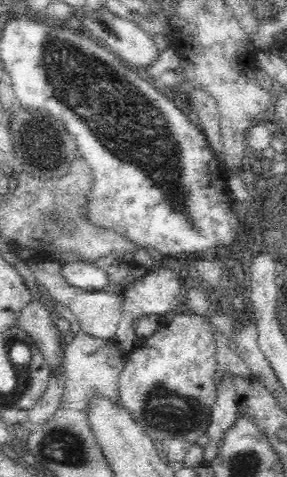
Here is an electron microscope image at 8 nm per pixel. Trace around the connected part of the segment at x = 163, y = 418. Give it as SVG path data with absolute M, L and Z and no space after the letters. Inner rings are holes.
M177 309L158 315L158 330L150 338L140 339L139 347L126 355L124 370L118 380L119 402L153 441L176 438L196 445L196 440L206 435L217 396L216 374L219 368L216 332L214 324L208 319Z

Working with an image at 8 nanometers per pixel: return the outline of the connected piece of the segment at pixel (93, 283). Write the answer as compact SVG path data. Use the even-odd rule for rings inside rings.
M91 261L66 262L61 266L61 271L66 281L76 288L103 291L110 284L108 273Z

